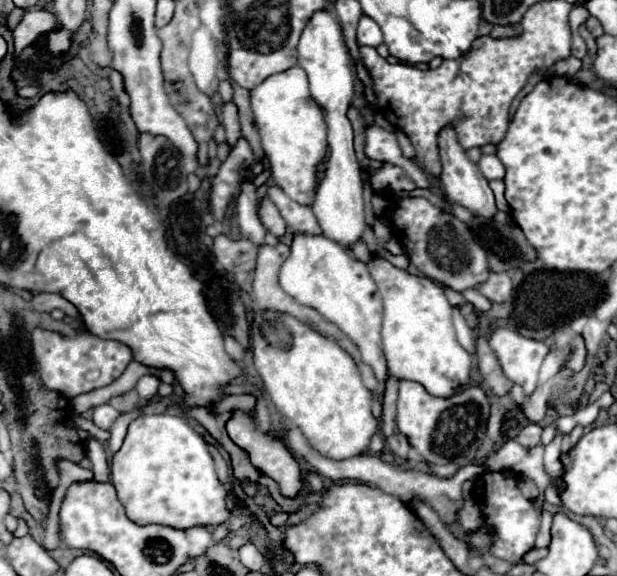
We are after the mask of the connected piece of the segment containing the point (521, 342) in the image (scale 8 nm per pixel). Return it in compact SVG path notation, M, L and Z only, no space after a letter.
M496 328L488 340L490 348L496 352L504 374L520 384L526 394L532 394L538 384L538 372L548 346L544 342L524 338L512 328Z

